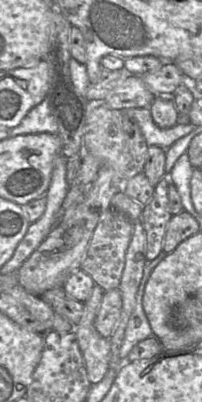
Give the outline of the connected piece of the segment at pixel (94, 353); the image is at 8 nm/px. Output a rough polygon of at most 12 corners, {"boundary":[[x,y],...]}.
{"boundary":[[94,285],[74,326],[88,379],[110,369],[110,340],[94,325],[104,292]]}

